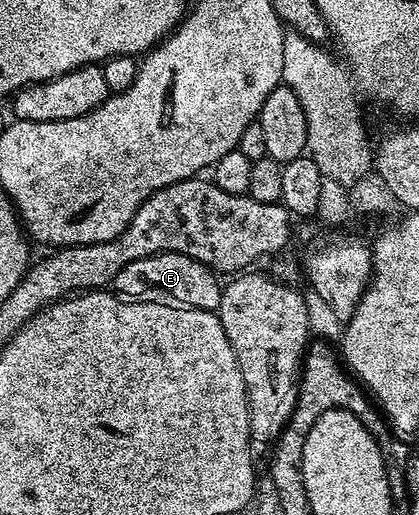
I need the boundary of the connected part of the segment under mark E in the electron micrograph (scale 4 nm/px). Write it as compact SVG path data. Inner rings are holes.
M159 252L123 265L112 281L116 294L142 303L162 303L216 312L223 283L216 271L183 253Z

